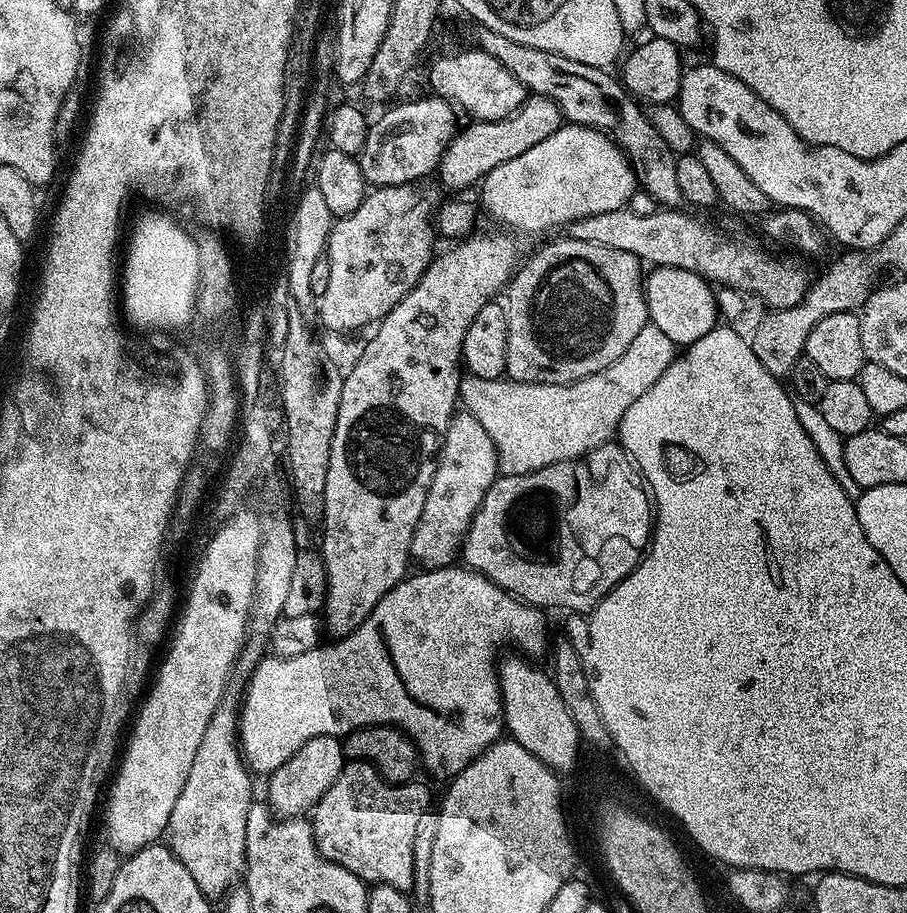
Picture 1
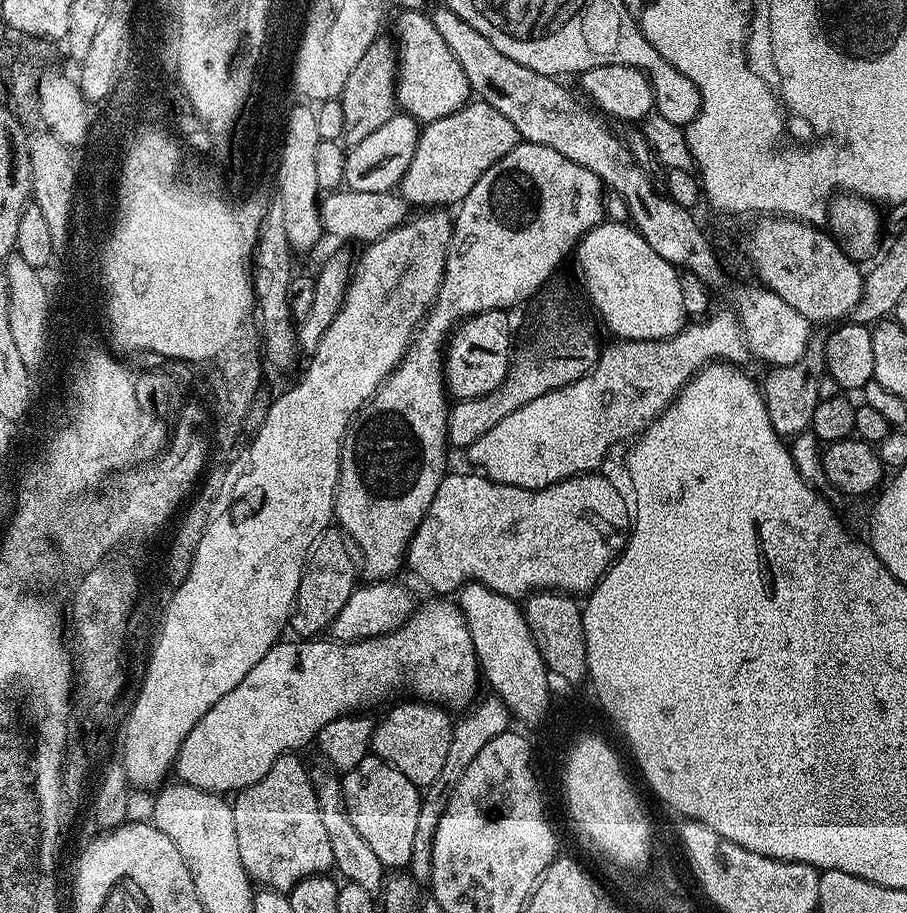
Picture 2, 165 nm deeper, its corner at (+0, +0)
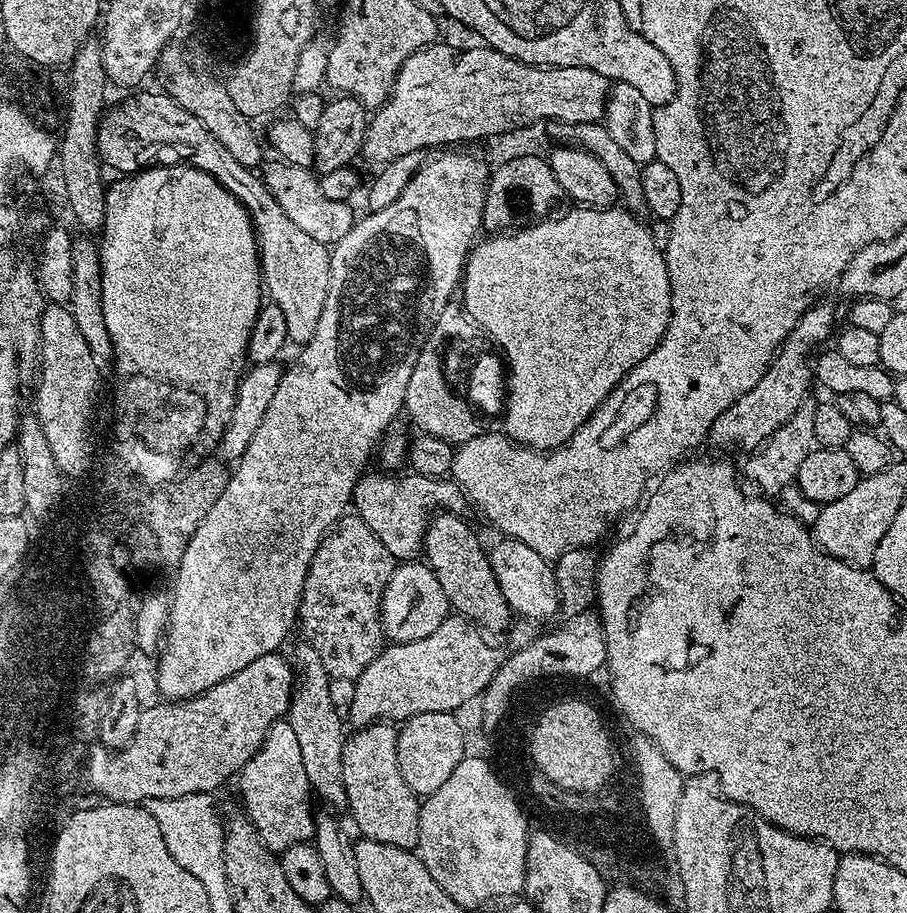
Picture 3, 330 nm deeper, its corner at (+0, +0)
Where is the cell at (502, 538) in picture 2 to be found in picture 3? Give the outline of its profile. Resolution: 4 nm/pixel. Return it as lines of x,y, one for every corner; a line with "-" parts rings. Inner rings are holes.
371,474
361,476
356,481
356,488
352,491
352,504
355,511
366,522
366,526
370,526
370,530
374,530
378,542
382,542
382,546
386,546
386,550
390,550
393,560
397,562
415,561
419,557
416,555
424,552
424,536
428,533
430,523
428,512
436,514
441,510
447,510
452,514
459,513
461,511
459,508
466,504
465,493
452,478
429,478
408,474
405,480
396,481
390,477
393,475
384,475
388,476
371,476

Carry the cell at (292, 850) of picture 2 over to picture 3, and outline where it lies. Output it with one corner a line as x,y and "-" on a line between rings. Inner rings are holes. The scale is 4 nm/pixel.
277,722
272,725
264,745
252,756
250,762
238,773
240,780
240,796
244,799
243,815
247,816
256,832
260,835
260,841
268,848
269,852
279,854
287,851
295,844
306,844
313,839
316,831
316,816
312,812
314,805
314,793
310,782
306,778
306,769
302,762
302,753
298,747
298,737
294,735
291,724

